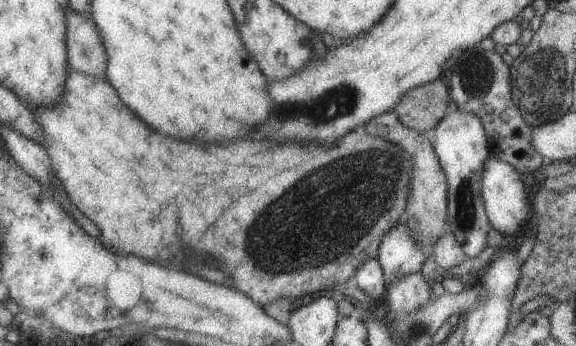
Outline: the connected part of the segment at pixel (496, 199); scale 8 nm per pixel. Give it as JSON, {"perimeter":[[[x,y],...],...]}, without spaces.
{"perimeter":[[[490,155],[485,159],[485,163],[482,166],[482,171],[479,177],[479,192],[485,209],[485,214],[488,223],[494,230],[502,234],[512,234],[518,230],[518,226],[525,223],[526,217],[530,216],[530,202],[527,200],[527,194],[525,184],[521,182],[521,174],[518,173],[510,164],[497,160],[493,155]]]}

